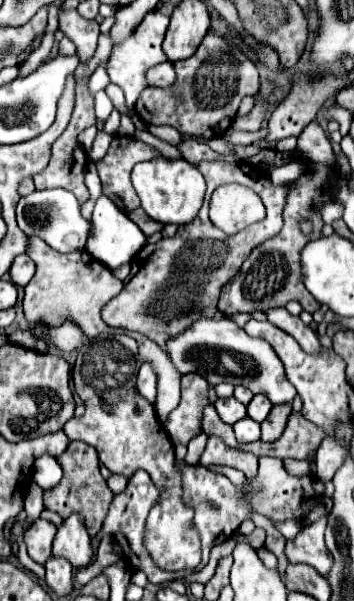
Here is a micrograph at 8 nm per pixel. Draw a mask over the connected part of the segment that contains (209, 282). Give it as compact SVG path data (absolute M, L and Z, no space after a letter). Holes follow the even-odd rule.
M204 162L198 168L206 176L206 198L196 222L192 226L180 226L174 238L162 238L152 246L144 246L138 258L132 260L132 272L124 280L124 288L118 298L112 298L102 308L102 320L112 328L136 330L152 338L164 348L164 342L186 330L196 318L216 316L220 288L236 276L242 262L250 256L254 248L274 238L282 228L282 210L286 206L286 196L290 184L274 184L268 174L252 164L228 164L228 162ZM226 182L238 182L252 188L266 206L264 222L252 224L236 236L228 236L208 220L208 202L212 192ZM148 248L152 252L148 254Z

